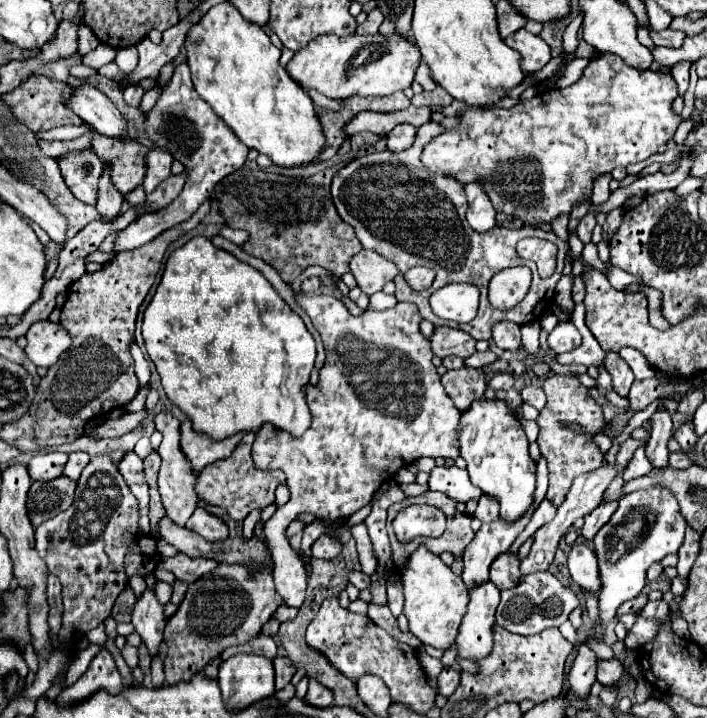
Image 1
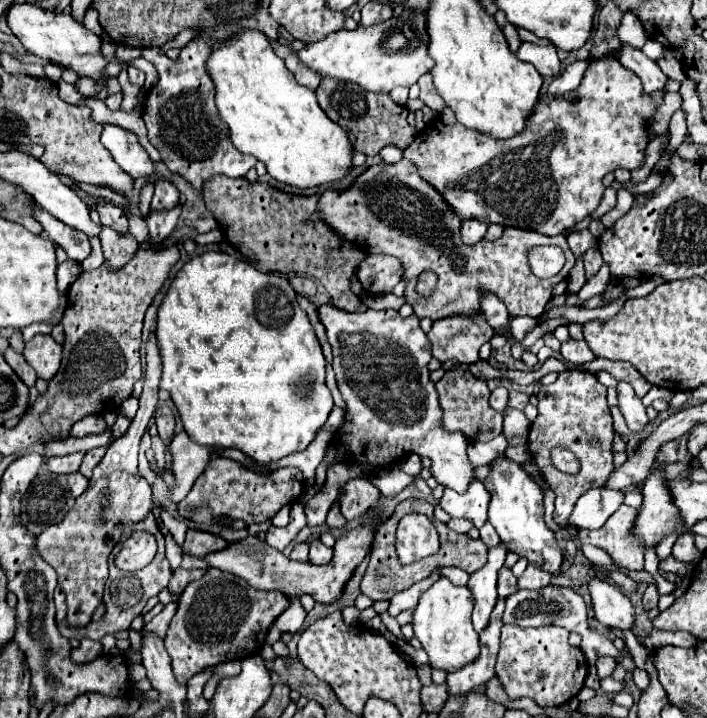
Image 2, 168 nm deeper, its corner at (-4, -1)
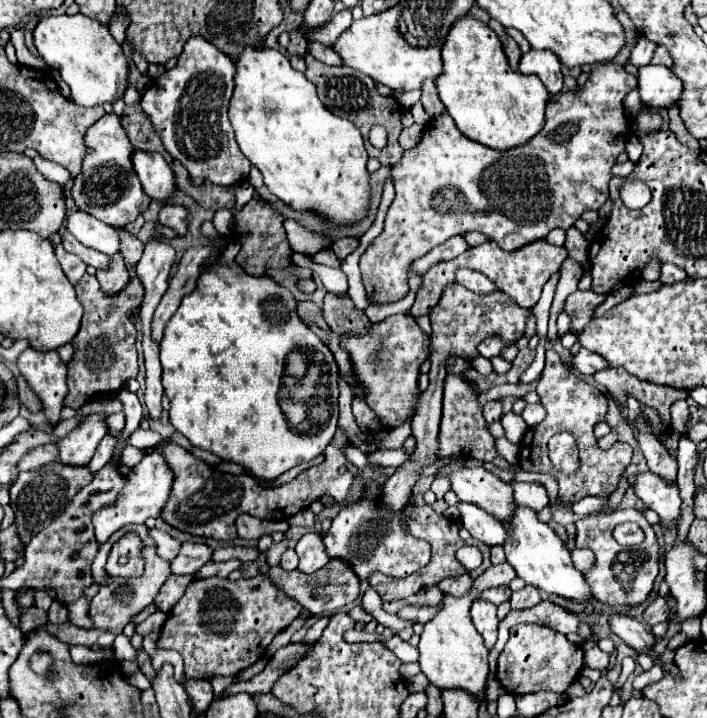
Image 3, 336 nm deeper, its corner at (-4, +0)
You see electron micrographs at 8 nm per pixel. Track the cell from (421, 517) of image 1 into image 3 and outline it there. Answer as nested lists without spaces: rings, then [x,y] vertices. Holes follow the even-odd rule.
[[[366,482],[364,498],[348,502],[338,512],[330,530],[322,534],[322,540],[326,554],[330,558],[344,560],[360,580],[368,580],[374,572],[404,578],[430,562],[430,544],[406,532],[404,512],[392,512],[380,506],[380,486],[376,482]]]

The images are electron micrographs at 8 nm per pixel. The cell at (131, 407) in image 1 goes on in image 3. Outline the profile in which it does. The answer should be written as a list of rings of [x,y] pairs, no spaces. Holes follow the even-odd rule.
[[[106,434],[106,436],[104,436],[104,440],[98,444],[96,454],[94,454],[94,458],[90,460],[88,468],[90,468],[92,472],[98,472],[100,468],[104,468],[104,464],[108,464],[108,462],[110,462],[110,458],[112,458],[112,452],[114,452],[114,446],[116,446],[116,444],[118,444],[118,438],[114,438],[114,436]]]

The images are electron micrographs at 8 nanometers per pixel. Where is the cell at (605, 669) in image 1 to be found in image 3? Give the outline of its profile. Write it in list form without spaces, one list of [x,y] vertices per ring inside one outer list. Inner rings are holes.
[[[586,640],[582,644],[582,650],[584,650],[584,664],[588,668],[596,668],[600,672],[604,672],[608,668],[608,658],[610,656],[606,652],[602,652],[594,640]]]

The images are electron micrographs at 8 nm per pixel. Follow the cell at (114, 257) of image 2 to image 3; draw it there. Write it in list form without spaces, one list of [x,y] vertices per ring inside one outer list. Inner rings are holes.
[[[116,254],[116,256],[110,258],[110,268],[108,270],[98,270],[96,278],[98,278],[98,282],[100,282],[106,296],[116,296],[128,284],[130,272],[126,270],[122,256]]]

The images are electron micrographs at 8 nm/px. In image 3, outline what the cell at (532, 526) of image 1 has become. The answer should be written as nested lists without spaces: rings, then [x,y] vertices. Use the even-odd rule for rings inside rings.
[[[504,562],[498,566],[490,566],[482,576],[474,580],[474,586],[470,594],[462,598],[454,596],[444,596],[442,600],[442,610],[434,616],[434,620],[424,624],[424,632],[420,636],[420,668],[430,680],[440,690],[466,690],[472,694],[478,702],[484,702],[484,692],[486,692],[486,680],[488,680],[488,648],[484,646],[482,636],[476,632],[472,620],[470,620],[470,606],[478,594],[492,586],[508,586],[516,578],[514,568]]]

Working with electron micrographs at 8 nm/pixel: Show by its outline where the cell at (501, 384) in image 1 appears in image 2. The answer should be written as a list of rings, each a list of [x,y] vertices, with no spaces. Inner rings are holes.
[[[496,387],[490,395],[490,405],[498,411],[506,409],[506,401],[508,401],[508,389],[506,387]]]

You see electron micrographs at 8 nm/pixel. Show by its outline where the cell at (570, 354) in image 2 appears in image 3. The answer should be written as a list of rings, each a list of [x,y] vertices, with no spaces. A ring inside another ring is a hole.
[[[580,348],[580,352],[574,356],[574,368],[576,368],[580,374],[592,376],[592,374],[596,374],[596,372],[600,372],[600,370],[610,368],[610,364],[608,364],[604,358],[596,356],[596,352],[588,352],[588,350]]]

